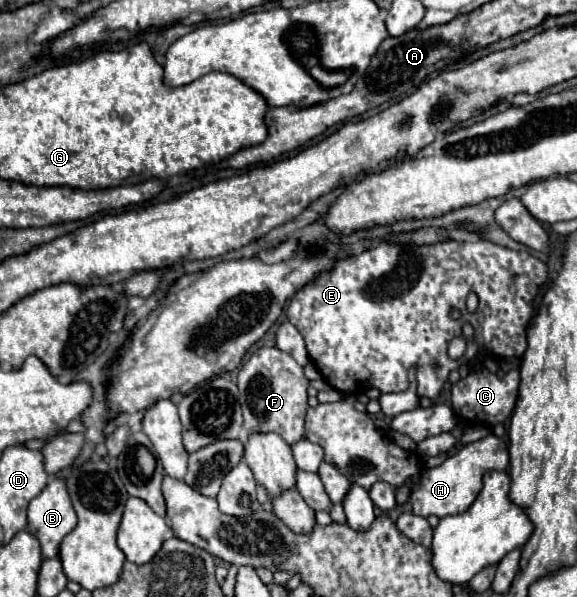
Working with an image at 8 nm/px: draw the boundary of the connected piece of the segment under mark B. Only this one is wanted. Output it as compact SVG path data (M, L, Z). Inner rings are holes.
M51 480L43 492L31 500L27 528L41 542L43 558L55 558L59 542L75 528L77 514L71 506L63 480Z

